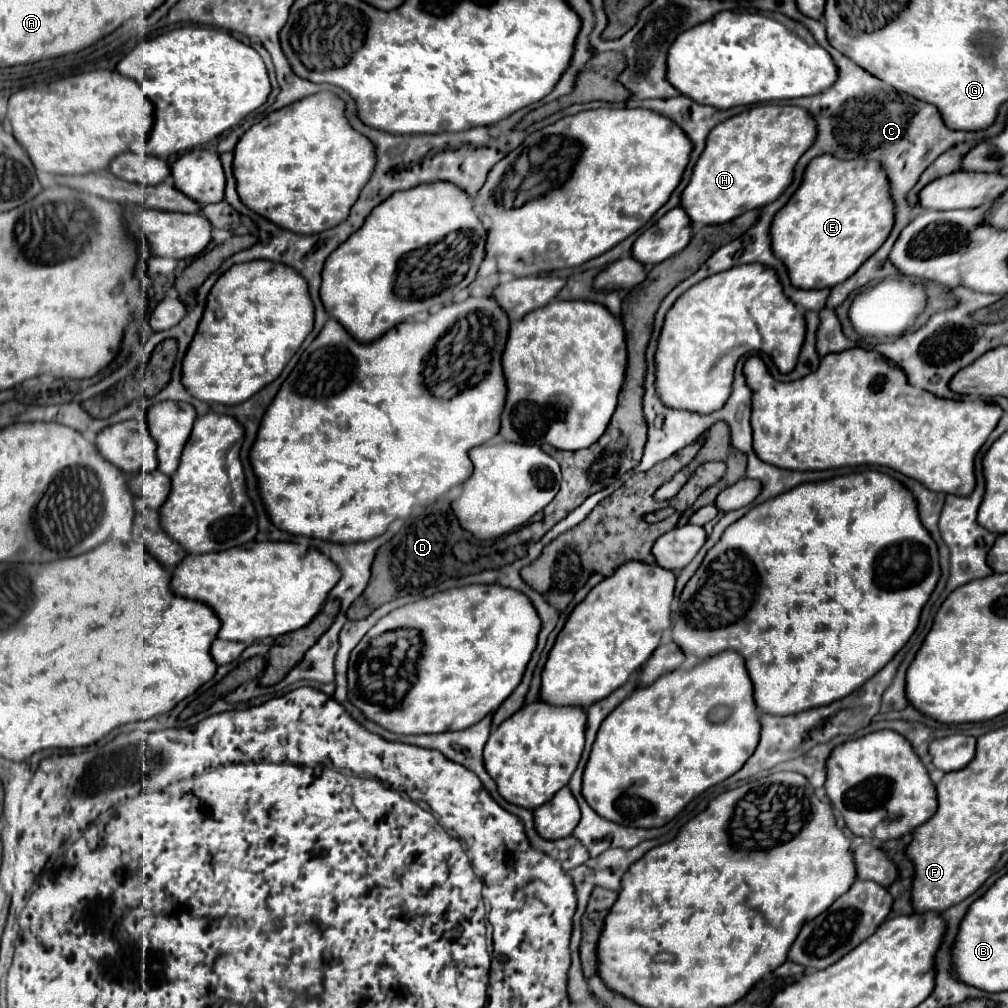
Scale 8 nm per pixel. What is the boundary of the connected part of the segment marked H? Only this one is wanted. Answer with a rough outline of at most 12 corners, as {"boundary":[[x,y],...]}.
{"boundary":[[801,107],[719,123],[681,207],[719,225],[775,201],[815,139]]}

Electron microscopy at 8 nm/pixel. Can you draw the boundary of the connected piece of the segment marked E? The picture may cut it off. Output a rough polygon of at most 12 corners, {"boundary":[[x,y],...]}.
{"boundary":[[815,157],[771,225],[791,285],[849,279],[893,227],[877,161]]}

